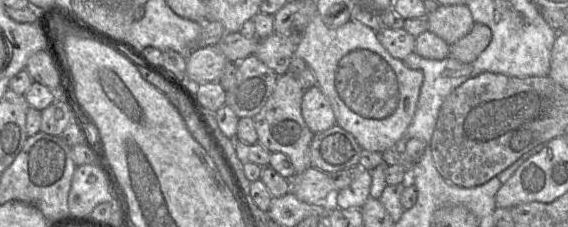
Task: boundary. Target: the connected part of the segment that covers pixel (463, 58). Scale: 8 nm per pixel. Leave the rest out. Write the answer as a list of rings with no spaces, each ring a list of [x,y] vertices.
[[[475,23],[466,36],[450,45],[449,56],[462,63],[470,63],[486,49],[491,39],[491,29],[484,24]]]

